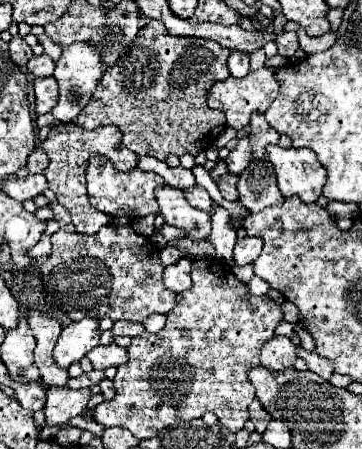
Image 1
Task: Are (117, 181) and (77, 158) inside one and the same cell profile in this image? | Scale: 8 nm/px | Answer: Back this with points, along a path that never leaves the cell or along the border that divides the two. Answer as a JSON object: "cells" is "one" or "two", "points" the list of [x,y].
{"cells":"two","points":[[89,197],[87,193],[86,172],[88,160],[92,156],[106,156],[114,164],[114,167],[121,172],[130,172],[132,168],[137,167]]}

